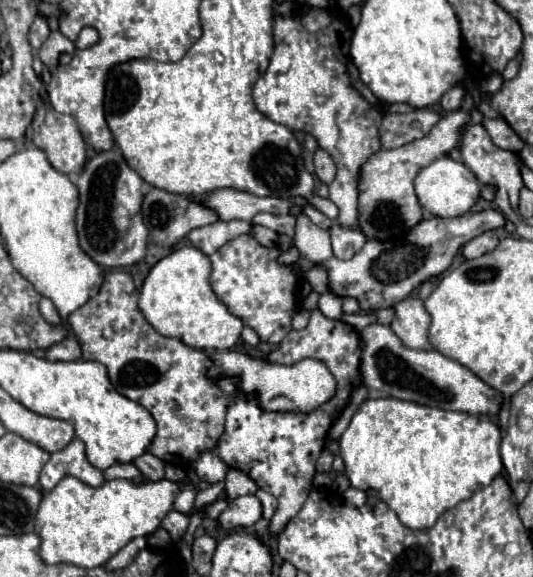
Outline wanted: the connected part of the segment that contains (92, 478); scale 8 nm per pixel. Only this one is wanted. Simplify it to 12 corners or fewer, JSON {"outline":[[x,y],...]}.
{"outline":[[74,438],[54,452],[40,474],[42,492],[64,476],[102,486],[104,474]]}

